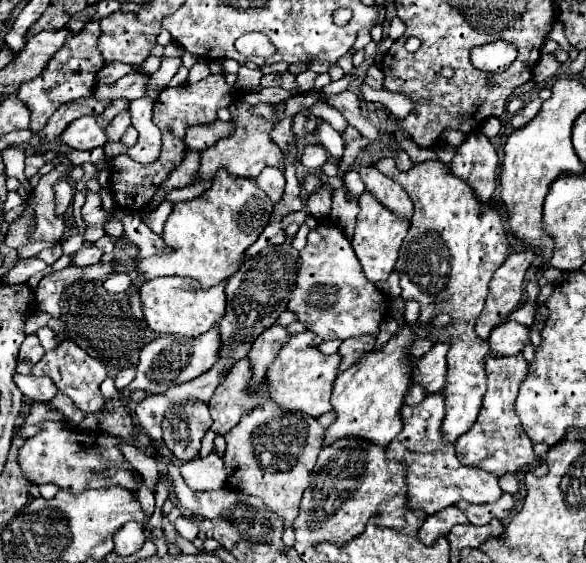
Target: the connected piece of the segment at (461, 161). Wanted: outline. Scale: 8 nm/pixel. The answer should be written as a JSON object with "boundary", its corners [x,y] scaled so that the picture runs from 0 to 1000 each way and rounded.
{"boundary":[[[814,231],[797,242],[797,249],[780,263],[770,288],[773,309],[797,320],[814,348],[831,359],[848,334],[848,291],[852,277],[834,252],[834,245]]]}

